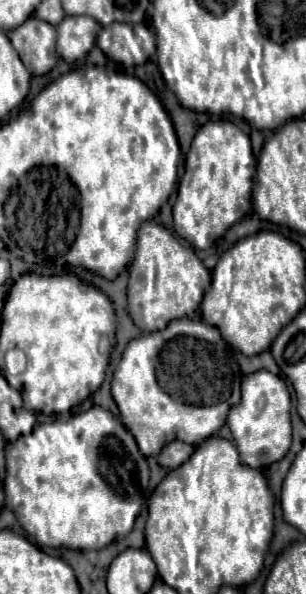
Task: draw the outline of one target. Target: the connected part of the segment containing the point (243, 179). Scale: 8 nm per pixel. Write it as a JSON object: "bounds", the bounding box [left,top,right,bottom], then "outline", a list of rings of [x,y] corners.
{"bounds":[174,121,256,249],"outline":[[[210,121],[196,133],[192,147],[186,155],[186,171],[178,185],[178,199],[174,203],[174,231],[198,249],[208,249],[226,233],[228,227],[238,223],[252,203],[252,179],[256,171],[256,157],[250,147],[250,137],[230,121]]]}

